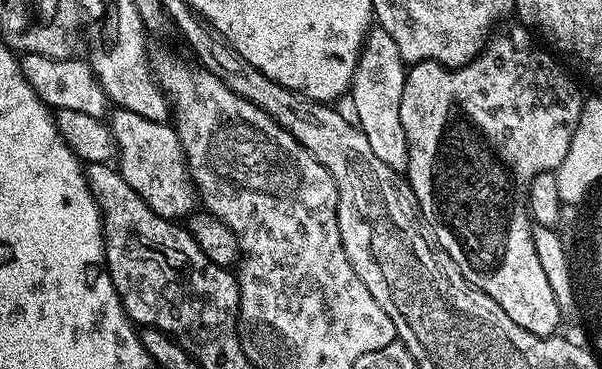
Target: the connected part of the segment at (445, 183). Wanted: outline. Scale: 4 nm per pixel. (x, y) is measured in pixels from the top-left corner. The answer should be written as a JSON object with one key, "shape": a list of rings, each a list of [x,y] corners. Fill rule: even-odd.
{"shape":[[[521,23],[513,24],[507,29],[499,28],[482,52],[459,69],[448,69],[435,61],[409,66],[404,99],[400,99],[400,123],[404,123],[408,139],[404,177],[410,180],[408,189],[425,228],[438,246],[448,251],[464,279],[496,299],[512,323],[520,323],[524,331],[553,337],[564,318],[533,246],[530,206],[526,200],[536,175],[555,172],[564,163],[582,114],[584,93],[558,66],[559,58],[539,44],[531,30]]]}

